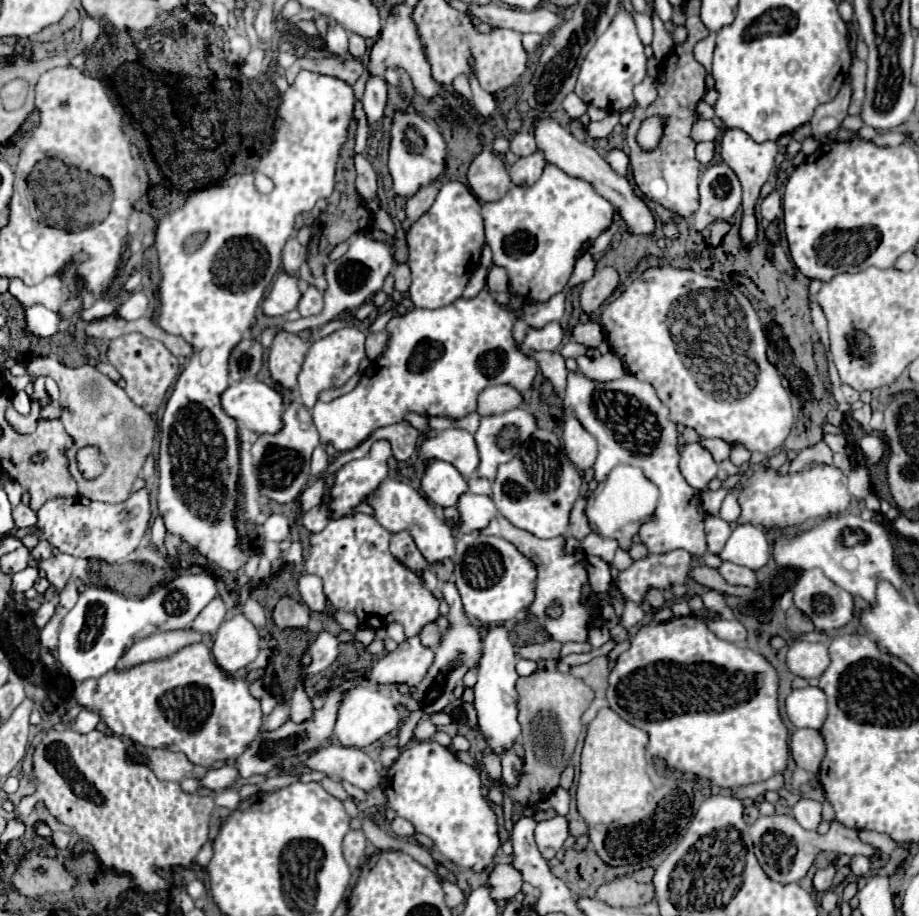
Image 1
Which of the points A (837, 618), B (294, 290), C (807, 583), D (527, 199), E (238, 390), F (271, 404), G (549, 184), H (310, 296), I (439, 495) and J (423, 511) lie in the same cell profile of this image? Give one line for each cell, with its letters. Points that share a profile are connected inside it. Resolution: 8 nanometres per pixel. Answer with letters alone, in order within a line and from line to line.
A C
B
D G
E F
H
I
J

